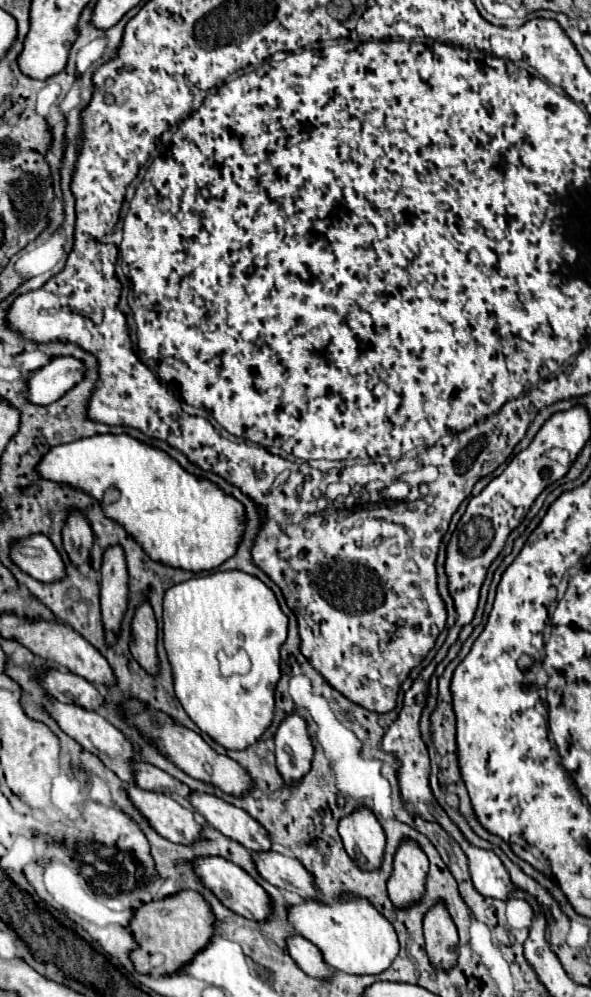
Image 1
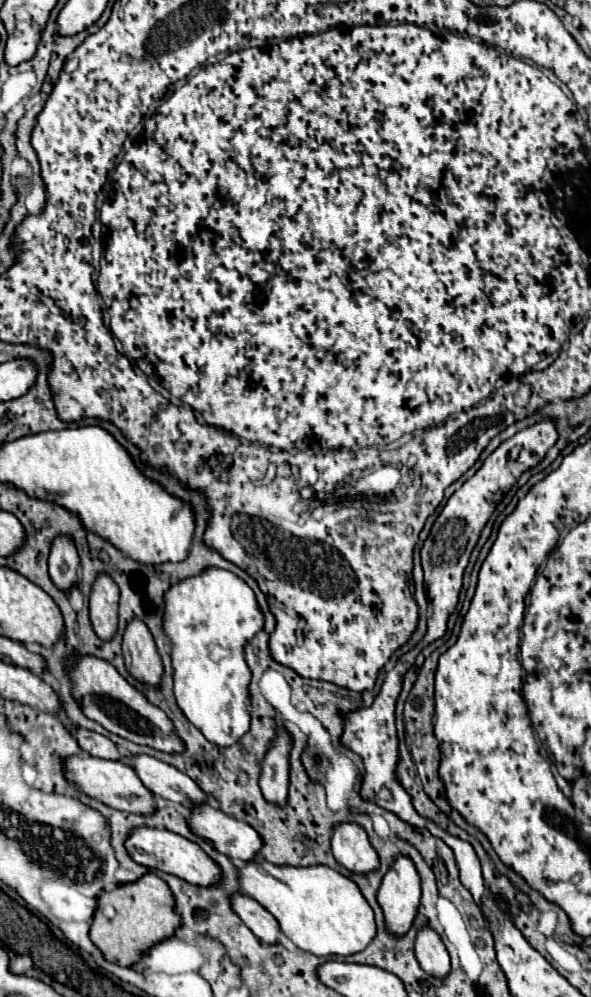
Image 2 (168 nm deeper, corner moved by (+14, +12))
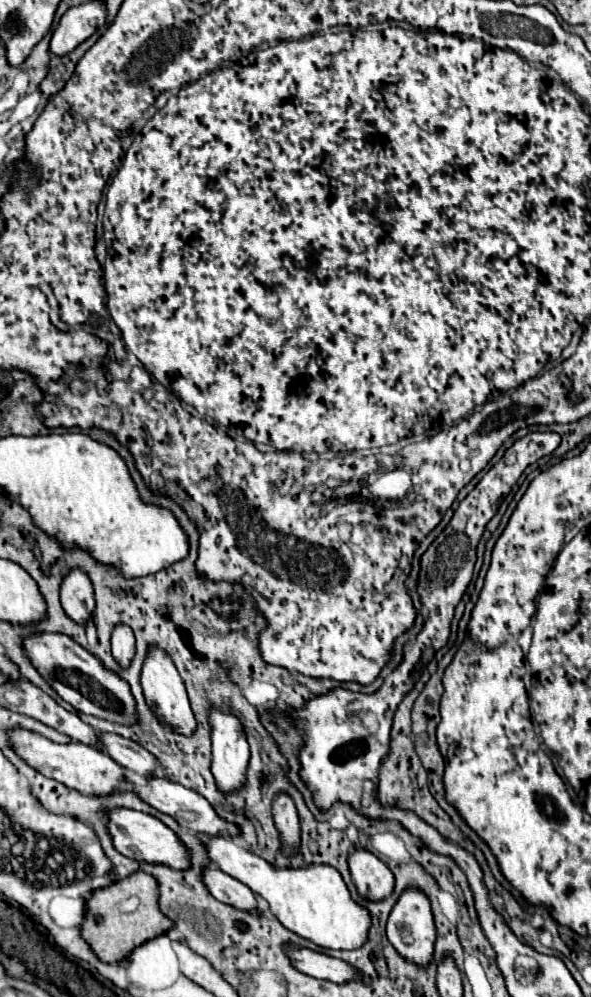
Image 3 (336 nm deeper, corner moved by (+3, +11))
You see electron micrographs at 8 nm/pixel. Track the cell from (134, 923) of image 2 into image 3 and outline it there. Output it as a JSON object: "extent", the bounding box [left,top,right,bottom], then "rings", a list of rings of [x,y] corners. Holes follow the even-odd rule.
{"extent":[81,872,173,964],"rings":[[[137,872],[137,874],[131,874],[129,878],[117,880],[111,886],[95,890],[91,894],[91,898],[87,900],[87,916],[83,920],[81,934],[89,942],[89,946],[95,950],[101,962],[117,964],[125,960],[133,952],[133,948],[145,944],[147,940],[163,936],[171,928],[173,928],[173,920],[169,920],[159,910],[159,882],[151,874]],[[129,896],[139,898],[139,908],[131,914],[119,910],[119,902]]]}

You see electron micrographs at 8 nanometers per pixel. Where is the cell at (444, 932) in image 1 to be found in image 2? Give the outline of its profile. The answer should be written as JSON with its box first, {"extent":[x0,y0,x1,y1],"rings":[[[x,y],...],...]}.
{"extent":[416,927,450,977],"rings":[[[428,927],[418,931],[416,959],[420,967],[432,977],[446,977],[450,973],[450,955],[438,933]]]}

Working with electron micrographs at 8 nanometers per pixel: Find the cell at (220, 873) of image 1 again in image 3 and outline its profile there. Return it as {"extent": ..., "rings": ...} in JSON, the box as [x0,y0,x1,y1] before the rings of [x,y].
{"extent":[107,808,191,870],"rings":[[[127,808],[109,810],[107,818],[109,818],[109,834],[113,836],[113,844],[123,856],[133,858],[137,862],[163,864],[173,870],[189,870],[191,868],[189,850],[185,848],[181,838],[169,826],[165,826],[159,818],[143,814],[143,812],[127,810]]]}

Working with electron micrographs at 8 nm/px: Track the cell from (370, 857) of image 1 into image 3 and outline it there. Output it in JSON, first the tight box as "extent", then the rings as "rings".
{"extent":[349,848,393,900],"rings":[[[353,848],[349,854],[349,870],[361,896],[369,900],[387,898],[393,892],[393,874],[389,866],[365,848]]]}

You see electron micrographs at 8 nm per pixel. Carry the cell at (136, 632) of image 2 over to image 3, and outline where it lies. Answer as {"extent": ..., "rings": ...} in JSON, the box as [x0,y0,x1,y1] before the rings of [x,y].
{"extent":[141,646,197,734],"rings":[[[149,646],[145,662],[143,662],[143,670],[141,670],[141,686],[143,686],[143,694],[147,704],[155,710],[155,714],[165,720],[167,724],[171,724],[179,734],[191,734],[197,726],[191,706],[189,706],[189,698],[185,692],[185,684],[173,664],[173,660],[169,658],[169,654],[157,646]]]}

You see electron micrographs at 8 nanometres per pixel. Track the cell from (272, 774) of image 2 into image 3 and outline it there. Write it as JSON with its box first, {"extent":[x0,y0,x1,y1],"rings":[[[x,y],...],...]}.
{"extent":[273,792,299,848],"rings":[[[281,792],[273,800],[273,818],[275,826],[281,832],[281,840],[285,848],[295,848],[299,842],[299,816],[295,802],[289,794]]]}

